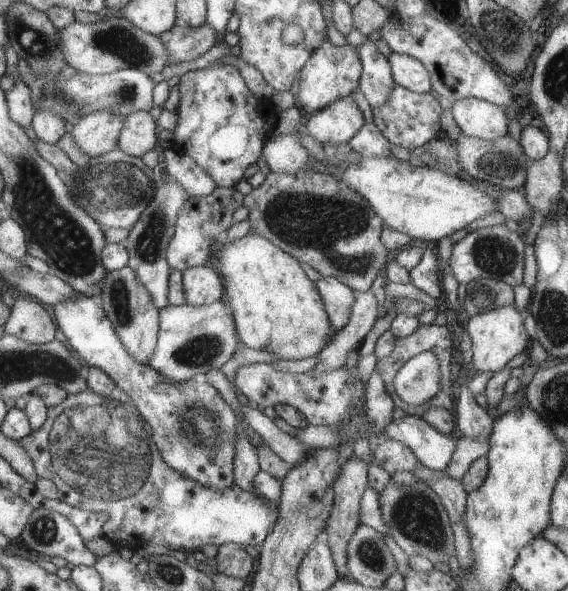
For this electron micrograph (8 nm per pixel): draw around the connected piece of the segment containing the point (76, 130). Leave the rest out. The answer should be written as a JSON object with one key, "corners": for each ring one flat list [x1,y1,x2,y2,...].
{"corners":[[100,109,76,120,70,134,79,149,94,161,96,157,118,148,124,121,110,113,110,109]]}

